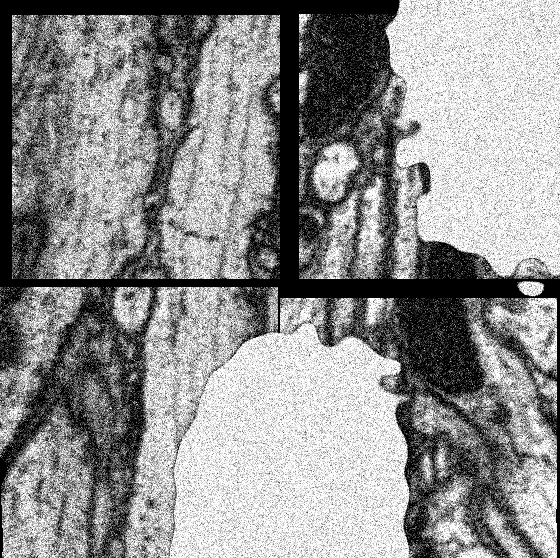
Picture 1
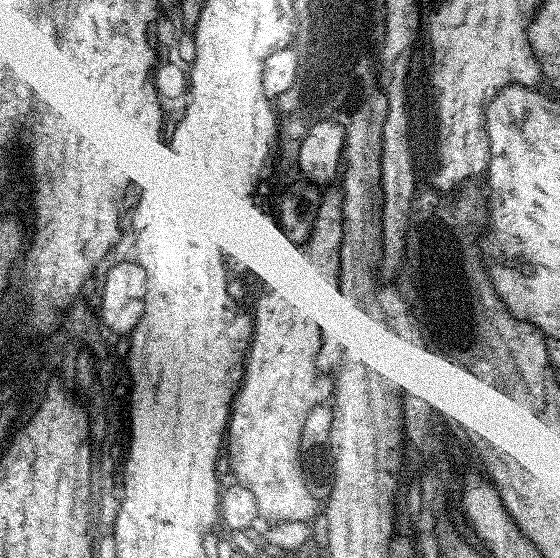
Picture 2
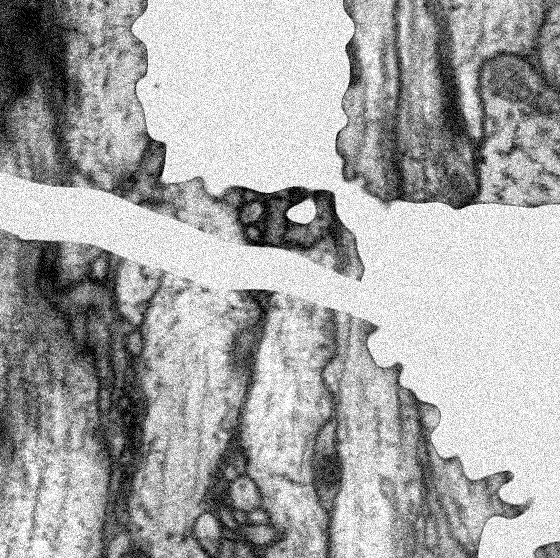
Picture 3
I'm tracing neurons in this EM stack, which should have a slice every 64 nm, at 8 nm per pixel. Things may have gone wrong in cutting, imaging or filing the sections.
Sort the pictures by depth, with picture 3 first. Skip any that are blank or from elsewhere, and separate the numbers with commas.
3, 2, 1

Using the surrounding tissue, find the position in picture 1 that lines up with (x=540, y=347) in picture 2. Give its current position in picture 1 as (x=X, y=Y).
(x=525, y=382)

